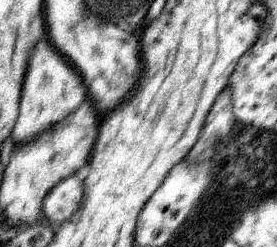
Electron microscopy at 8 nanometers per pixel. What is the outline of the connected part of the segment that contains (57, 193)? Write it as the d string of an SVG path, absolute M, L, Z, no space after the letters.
M81 168L76 174L61 180L45 198L43 211L53 225L61 225L81 207L88 173L88 168Z

